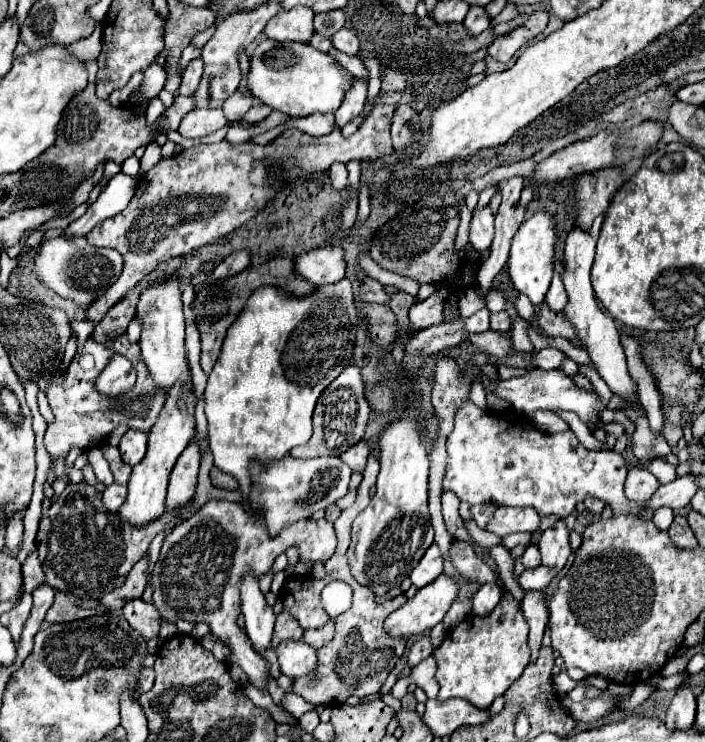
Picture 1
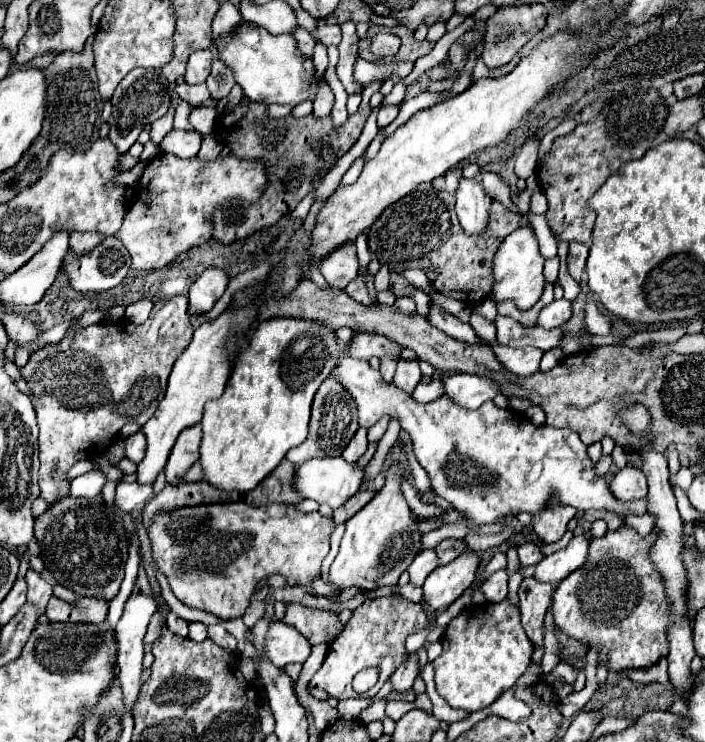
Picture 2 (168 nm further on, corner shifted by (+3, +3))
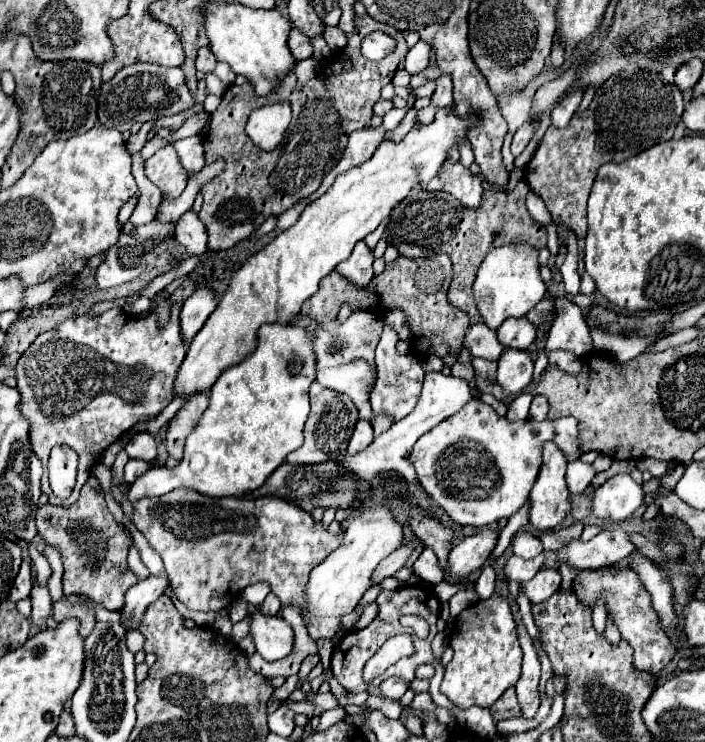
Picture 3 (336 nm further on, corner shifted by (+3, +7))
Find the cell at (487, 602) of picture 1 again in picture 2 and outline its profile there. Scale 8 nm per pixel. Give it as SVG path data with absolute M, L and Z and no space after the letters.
M498 570L494 572L490 578L486 578L480 586L480 590L484 592L488 602L500 602L506 598L508 592L508 570Z

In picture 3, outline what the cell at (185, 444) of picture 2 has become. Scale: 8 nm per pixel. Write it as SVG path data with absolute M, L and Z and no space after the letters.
M202 392L198 396L192 396L190 402L176 412L176 416L172 418L166 430L166 448L172 458L182 460L186 438L196 428L206 408L208 408L208 396Z

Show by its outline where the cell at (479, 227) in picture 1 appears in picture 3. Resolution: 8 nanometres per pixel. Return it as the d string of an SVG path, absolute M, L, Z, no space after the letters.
M444 162L442 170L436 174L436 178L432 178L432 182L424 184L424 190L432 190L432 188L442 188L444 192L450 192L452 196L456 196L468 210L476 210L480 208L482 202L482 178L472 174L468 168L464 168L460 162Z

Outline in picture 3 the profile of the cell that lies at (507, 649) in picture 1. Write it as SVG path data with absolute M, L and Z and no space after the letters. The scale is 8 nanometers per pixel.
M494 592L488 600L480 600L460 612L450 646L454 656L444 668L440 692L462 710L470 706L492 706L502 692L514 686L520 678L522 648L518 642L516 622L508 600L498 592Z

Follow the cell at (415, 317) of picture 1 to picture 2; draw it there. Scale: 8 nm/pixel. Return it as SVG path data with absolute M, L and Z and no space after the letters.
M430 306L428 322L430 322L432 326L436 326L438 330L446 332L450 338L456 338L456 340L460 340L460 342L472 342L472 344L482 342L482 340L474 334L474 330L472 330L470 324L460 322L456 316L444 312L440 306Z

